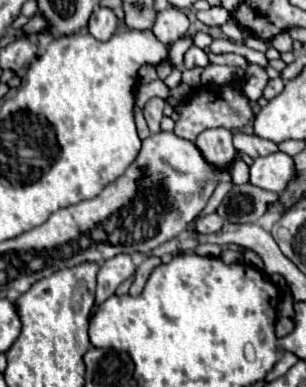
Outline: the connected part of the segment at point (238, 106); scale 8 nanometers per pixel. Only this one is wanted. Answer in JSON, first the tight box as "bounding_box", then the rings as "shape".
{"bounding_box":[174,80,254,142],"shape":[[[236,80],[236,84],[228,82],[224,86],[200,86],[198,90],[190,92],[190,96],[182,104],[174,106],[174,112],[178,112],[178,116],[180,116],[176,120],[174,134],[184,138],[184,140],[190,140],[190,142],[194,142],[198,138],[198,134],[208,130],[208,128],[236,130],[236,128],[246,126],[254,118],[250,102],[244,96],[242,84],[238,80]]]}

